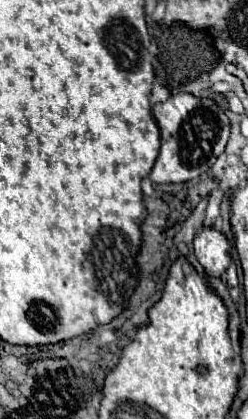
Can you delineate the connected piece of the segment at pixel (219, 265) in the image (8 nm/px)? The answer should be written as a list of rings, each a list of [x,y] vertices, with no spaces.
[[[203,227],[195,235],[193,247],[195,247],[195,257],[203,265],[205,273],[215,275],[215,277],[225,273],[231,261],[231,255],[229,255],[231,245],[221,231],[213,227]]]

